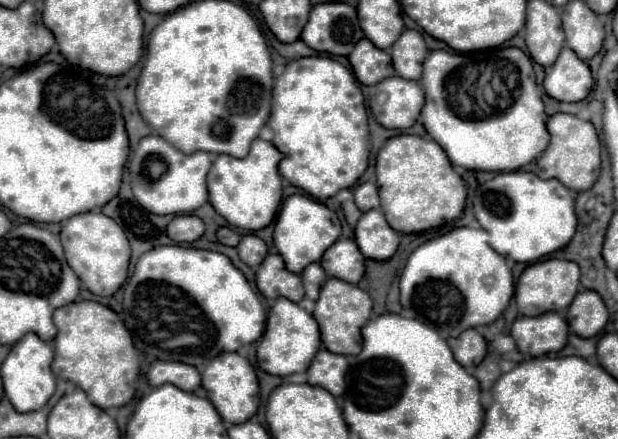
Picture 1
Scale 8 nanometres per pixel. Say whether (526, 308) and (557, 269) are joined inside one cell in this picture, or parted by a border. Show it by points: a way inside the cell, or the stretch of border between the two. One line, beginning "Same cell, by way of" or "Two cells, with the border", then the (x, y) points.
Same cell, by way of (533, 310), (550, 298)

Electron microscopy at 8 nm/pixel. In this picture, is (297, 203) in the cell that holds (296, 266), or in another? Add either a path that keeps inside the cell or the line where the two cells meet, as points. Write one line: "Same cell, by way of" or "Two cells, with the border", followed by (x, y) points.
Same cell, by way of (296, 226)

